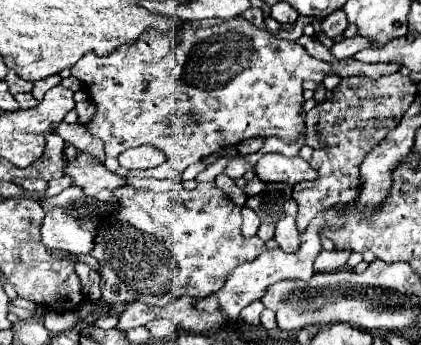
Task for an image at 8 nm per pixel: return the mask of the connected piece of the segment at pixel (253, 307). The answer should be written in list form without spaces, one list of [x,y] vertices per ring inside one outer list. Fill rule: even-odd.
[[[254,300],[252,304],[248,304],[242,314],[240,314],[240,320],[250,324],[250,326],[260,326],[260,312],[264,310],[264,304],[260,304],[260,300]]]

